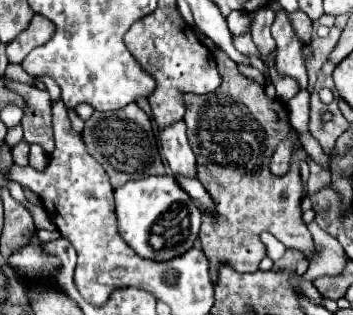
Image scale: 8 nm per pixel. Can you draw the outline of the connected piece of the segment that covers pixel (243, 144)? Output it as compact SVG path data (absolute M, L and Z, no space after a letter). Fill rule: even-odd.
M213 46L211 52L217 58L217 70L223 82L211 94L183 94L187 106L183 120L187 124L189 144L197 156L197 178L211 194L219 212L219 222L213 224L205 218L199 232L203 254L211 268L211 284L215 286L221 264L229 264L237 272L257 272L259 262L267 254L259 238L263 230L271 232L287 248L303 250L307 258L313 254L313 240L307 226L301 222L299 210L303 198L299 162L307 160L309 154L297 144L287 174L275 176L269 170L275 148L291 134L287 104L283 106L269 98L265 86L261 88L259 82L243 76L237 64L219 46Z

